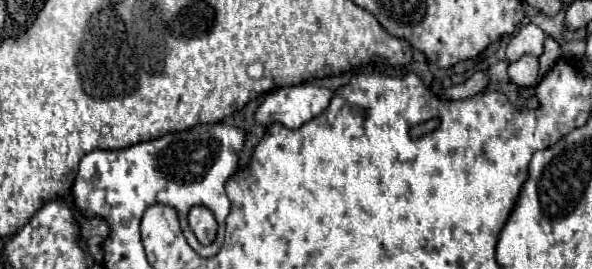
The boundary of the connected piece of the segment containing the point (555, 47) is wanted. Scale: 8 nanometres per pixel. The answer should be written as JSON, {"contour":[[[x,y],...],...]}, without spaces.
{"contour":[[[546,38],[544,42],[544,52],[540,56],[540,78],[556,64],[556,60],[562,56],[562,50],[560,50],[560,44],[552,38]]]}

